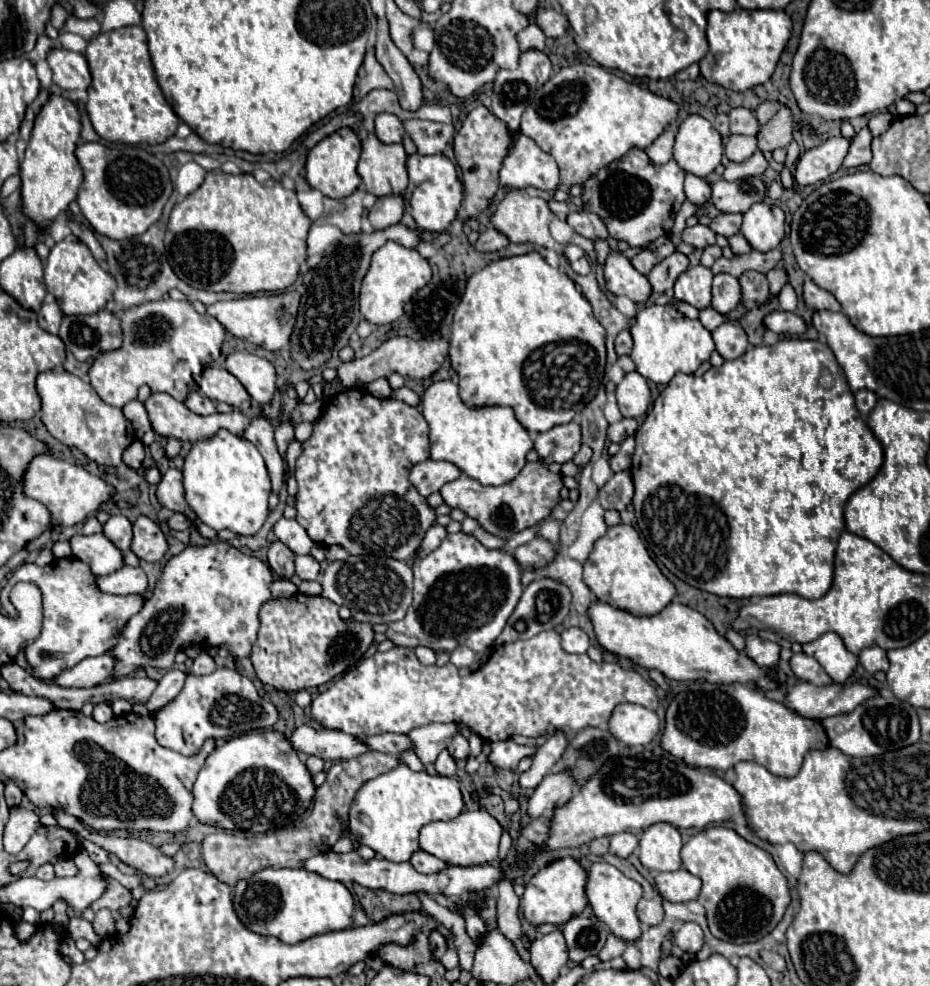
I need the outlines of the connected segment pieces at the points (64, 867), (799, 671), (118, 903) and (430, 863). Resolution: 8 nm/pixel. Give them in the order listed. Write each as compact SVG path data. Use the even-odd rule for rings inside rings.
M63 859L55 863L55 875L57 877L73 877L77 873L77 867L73 863L73 859Z
M797 653L793 655L791 659L791 669L793 673L803 679L803 681L809 681L813 685L831 685L831 677L827 677L827 673L823 671L823 667L813 659L813 657L807 657L805 653ZM829 679L829 681L827 681Z
M111 879L111 889L107 889L107 893L103 893L103 897L99 901L95 901L95 905L91 905L93 911L99 911L103 907L117 911L119 907L125 907L133 901L133 895L127 887L123 887L121 883L117 883L115 879Z
M423 851L413 853L411 865L413 865L419 873L439 873L439 871L443 871L443 869L447 867L445 861L439 861L437 857L431 857L429 853L423 853Z

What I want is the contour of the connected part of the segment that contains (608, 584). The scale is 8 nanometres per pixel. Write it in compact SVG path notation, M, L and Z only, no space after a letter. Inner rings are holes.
M625 523L609 527L607 533L595 541L583 565L583 581L599 601L611 601L611 605L631 609L631 613L659 613L659 609L669 605L675 597L675 585L667 581L657 563L649 557L637 531Z

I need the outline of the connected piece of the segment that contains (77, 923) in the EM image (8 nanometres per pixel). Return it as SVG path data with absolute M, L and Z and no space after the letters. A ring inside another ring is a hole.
M74 917L69 920L68 935L73 937L85 937L94 947L98 947L102 939L95 933L92 924L82 917Z

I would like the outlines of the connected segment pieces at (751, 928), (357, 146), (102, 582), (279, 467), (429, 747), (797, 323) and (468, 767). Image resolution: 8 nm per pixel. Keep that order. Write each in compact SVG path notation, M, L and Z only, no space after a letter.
M709 827L697 835L693 835L681 849L681 861L683 867L689 869L699 869L699 879L703 881L701 893L699 893L699 903L707 909L707 923L709 931L713 937L727 941L727 943L753 943L759 941L761 937L769 935L775 925L781 921L791 897L789 897L789 887L785 875L777 869L773 857L737 835L733 829L727 827Z
M343 127L343 129L335 131L333 135L325 137L323 141L319 141L309 151L307 163L305 163L305 171L307 171L305 179L307 179L307 183L313 189L321 191L325 197L343 199L343 197L351 195L355 189L359 189L359 185L361 185L359 175L355 171L359 155L361 155L361 141L359 141L359 137L349 127Z
M125 565L123 569L119 569L119 573L113 573L111 577L97 577L97 585L101 591L113 595L143 595L147 591L147 575L141 567Z
M263 415L251 417L249 427L243 431L243 437L249 439L259 449L259 453L263 455L269 477L271 477L271 483L273 483L273 491L279 493L283 489L283 485L285 485L285 473L283 473L285 463L283 463L283 459L281 459L281 455L277 451L271 421L267 417L263 417Z
M429 723L423 727L415 727L407 733L407 737L413 743L415 755L421 759L423 765L429 765L435 761L435 757L451 745L451 739L463 733L463 737L469 741L471 731L465 725L459 723Z
M771 311L765 315L763 319L763 325L773 331L773 333L779 333L779 335L803 335L807 325L805 321L795 315L795 313L789 313L789 311Z
M484 743L482 752L479 756L476 758L469 757L469 759L467 759L467 763L465 763L465 771L467 771L467 773L475 773L475 771L477 771L477 767L479 767L482 762L487 760L487 755L490 750L491 748L489 747L489 743Z

